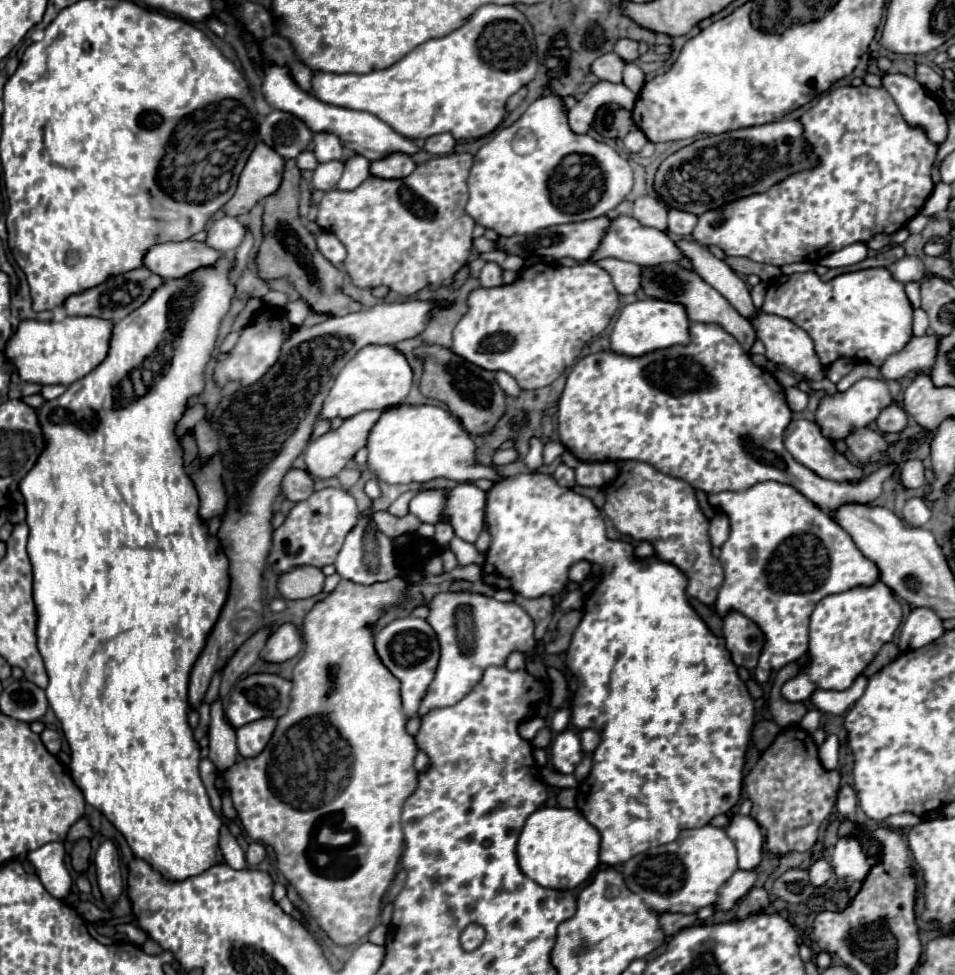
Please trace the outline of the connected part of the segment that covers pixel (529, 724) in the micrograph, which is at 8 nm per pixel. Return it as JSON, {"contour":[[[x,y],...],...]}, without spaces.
{"contour":[[[534,717],[534,719],[528,719],[526,723],[522,723],[522,727],[520,727],[520,735],[522,735],[522,739],[526,739],[528,743],[532,743],[532,739],[534,739],[534,735],[538,733],[538,729],[542,729],[546,723],[544,723],[544,719],[540,719],[540,717]]]}

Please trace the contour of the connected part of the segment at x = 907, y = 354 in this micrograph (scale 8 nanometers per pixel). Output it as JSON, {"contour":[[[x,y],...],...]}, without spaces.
{"contour":[[[938,335],[914,337],[900,353],[888,357],[880,367],[880,371],[886,379],[902,379],[908,371],[911,371],[905,377],[912,379],[919,374],[916,371],[928,373],[930,367],[934,367],[936,353],[938,353]]]}

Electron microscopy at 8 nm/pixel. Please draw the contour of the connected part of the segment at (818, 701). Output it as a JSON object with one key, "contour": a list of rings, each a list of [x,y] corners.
{"contour":[[[860,675],[846,691],[822,691],[822,689],[816,689],[812,693],[810,701],[820,711],[826,711],[826,713],[832,713],[832,715],[842,715],[854,705],[854,701],[862,695],[864,689],[866,689],[866,677]]]}

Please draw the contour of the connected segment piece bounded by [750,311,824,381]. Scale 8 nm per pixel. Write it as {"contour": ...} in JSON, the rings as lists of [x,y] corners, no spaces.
{"contour":[[[758,311],[754,315],[754,319],[750,319],[750,323],[756,329],[756,337],[766,347],[768,369],[774,369],[774,367],[780,365],[780,367],[786,367],[786,369],[794,371],[800,377],[806,377],[808,381],[820,381],[824,377],[824,367],[816,357],[812,339],[796,323],[792,323],[790,319],[782,319],[778,315],[772,315],[772,313],[764,313],[764,311]]]}

